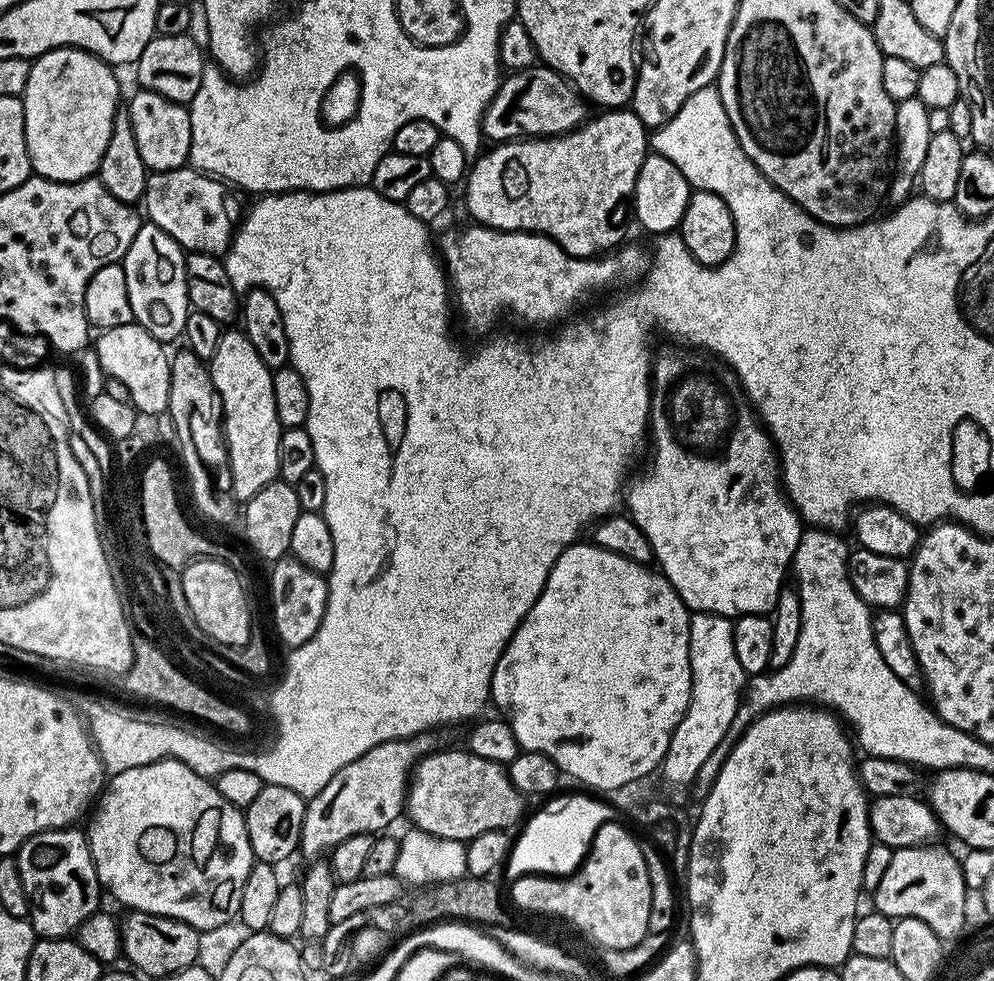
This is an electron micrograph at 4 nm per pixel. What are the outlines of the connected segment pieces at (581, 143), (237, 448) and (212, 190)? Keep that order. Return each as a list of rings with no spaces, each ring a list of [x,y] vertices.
[[[604,110],[599,114],[560,136],[517,138],[497,143],[489,152],[481,151],[471,161],[462,184],[471,219],[499,232],[538,232],[557,240],[571,256],[596,258],[615,249],[624,236],[619,212],[631,201],[638,170],[650,155],[650,132],[631,110]]]
[[[242,330],[225,331],[218,342],[218,350],[210,362],[212,381],[222,398],[224,407],[224,442],[228,446],[228,461],[232,471],[232,495],[237,501],[246,502],[258,490],[262,490],[280,475],[278,470],[278,438],[282,431],[278,422],[278,410],[274,410],[273,369],[258,358],[250,338]]]
[[[185,166],[151,173],[144,187],[142,208],[146,216],[148,211],[147,219],[166,230],[181,248],[220,258],[232,247],[232,238],[242,219],[240,200],[235,194],[225,181]]]

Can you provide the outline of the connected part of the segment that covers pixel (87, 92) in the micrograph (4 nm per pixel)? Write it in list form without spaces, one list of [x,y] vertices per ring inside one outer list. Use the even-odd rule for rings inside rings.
[[[52,48],[46,54],[35,57],[31,61],[32,76],[26,78],[26,90],[22,97],[24,102],[24,113],[26,114],[26,126],[24,133],[26,134],[26,146],[30,154],[30,162],[32,163],[32,171],[37,176],[45,176],[47,180],[57,180],[59,184],[72,184],[75,180],[86,180],[97,175],[100,163],[102,162],[102,154],[106,154],[106,146],[110,142],[110,134],[114,126],[114,118],[118,111],[116,103],[120,100],[120,84],[116,81],[113,65],[104,63],[103,60],[92,55],[90,52],[83,52],[81,48]]]

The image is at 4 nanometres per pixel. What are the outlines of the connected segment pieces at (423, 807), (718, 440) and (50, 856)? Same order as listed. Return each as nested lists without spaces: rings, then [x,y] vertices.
[[[467,750],[440,751],[429,752],[416,765],[408,786],[406,816],[415,827],[438,838],[469,842],[483,832],[508,830],[511,824],[521,823],[526,800],[508,777],[505,765],[478,758]]]
[[[672,348],[655,357],[652,365],[652,414],[650,417],[650,448],[652,444],[652,461],[648,470],[636,481],[633,479],[626,488],[626,512],[634,523],[650,538],[652,555],[659,571],[674,586],[674,590],[682,598],[682,602],[693,613],[709,612],[729,618],[741,616],[762,616],[770,614],[775,608],[782,589],[785,587],[784,575],[788,576],[795,548],[799,544],[802,533],[800,513],[792,507],[791,500],[782,491],[780,460],[776,445],[768,429],[760,422],[755,408],[748,402],[740,380],[727,364],[700,350],[681,350]]]
[[[76,826],[47,828],[46,831],[34,834],[26,842],[22,842],[19,852],[15,853],[18,870],[22,874],[22,886],[26,886],[28,916],[37,937],[50,940],[71,937],[77,926],[86,922],[86,918],[90,918],[90,914],[94,914],[101,907],[102,885],[92,861],[92,851],[87,835],[78,829]]]

